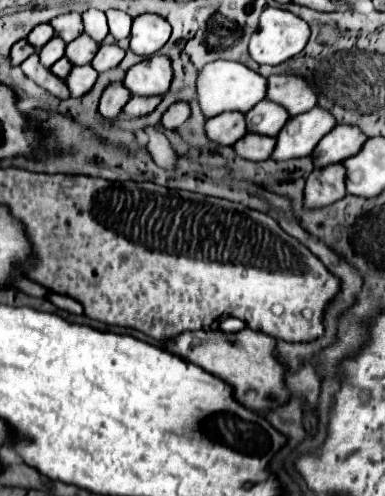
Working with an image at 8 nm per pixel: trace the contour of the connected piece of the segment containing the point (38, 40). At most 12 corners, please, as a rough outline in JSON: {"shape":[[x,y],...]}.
{"shape":[[50,23],[36,25],[26,39],[40,51],[54,37]]}

